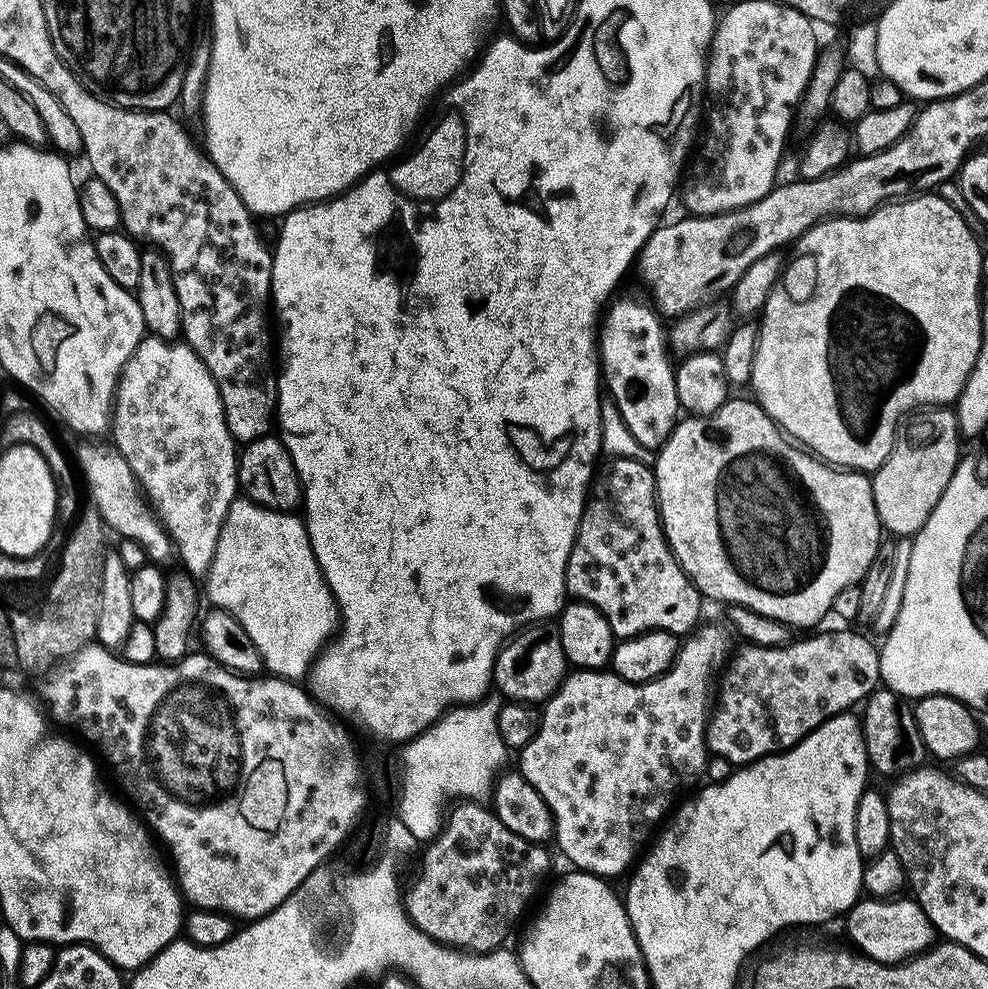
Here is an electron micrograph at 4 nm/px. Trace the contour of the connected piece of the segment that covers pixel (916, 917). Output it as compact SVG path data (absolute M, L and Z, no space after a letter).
M893 898L891 900L861 899L853 906L846 917L848 936L852 939L851 947L862 956L869 956L879 964L905 964L929 952L937 943L936 927L926 918L922 906L915 899Z

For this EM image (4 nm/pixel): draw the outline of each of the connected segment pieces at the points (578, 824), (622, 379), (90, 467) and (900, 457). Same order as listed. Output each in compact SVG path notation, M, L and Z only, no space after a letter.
M704 626L681 643L680 653L674 662L674 666L665 676L658 678L654 682L631 684L611 670L601 670L599 672L576 670L569 675L563 686L552 695L551 700L543 705L540 728L536 732L535 738L530 742L530 746L526 746L519 753L520 766L518 766L518 772L524 776L530 786L534 786L538 794L545 800L546 806L552 811L555 824L554 844L560 847L561 854L572 863L571 867L573 869L588 872L592 876L603 876L605 878L620 876L623 872L625 874L631 873L634 865L641 859L642 853L649 847L654 833L669 819L670 813L673 811L672 803L675 802L676 795L683 788L693 787L692 789L695 789L701 783L699 780L703 778L704 771L708 768L708 760L710 761L708 721L714 712L714 685L717 683L718 673L725 667L724 650L727 646L728 636L722 629Z
M620 300L607 309L598 332L598 351L602 369L602 384L610 395L611 403L622 414L630 434L642 442L642 446L659 450L670 438L670 434L682 419L682 409L676 385L676 368L670 355L670 336L666 331L665 321L651 303L643 304L640 300Z
M84 442L80 448L80 464L78 460L78 472L82 477L83 483L86 485L86 492L92 495L90 500L91 507L98 510L98 514L102 514L102 518L106 521L109 529L113 533L116 532L120 536L125 536L132 544L137 544L146 555L149 556L151 563L156 566L168 566L171 560L174 560L174 543L172 535L161 522L160 517L156 515L156 510L152 503L149 502L144 490L141 488L138 478L134 474L134 470L130 470L130 462L126 462L126 458L122 458L122 454L116 451L115 447L108 442Z
M941 406L917 410L904 421L896 437L896 445L892 448L890 458L886 458L883 466L871 477L874 506L878 506L880 526L887 535L889 532L892 536L915 538L924 529L926 522L930 522L930 514L934 514L938 502L942 502L942 494L946 494L960 465L962 459L960 444L962 445L962 437L958 418L951 407Z

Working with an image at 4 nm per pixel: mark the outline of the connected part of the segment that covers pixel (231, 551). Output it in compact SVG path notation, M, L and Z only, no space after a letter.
M247 498L236 499L222 526L222 538L218 538L218 550L206 577L207 584L206 596L212 599L211 607L238 618L242 630L246 630L254 646L258 646L265 669L277 679L293 682L305 679L320 653L337 635L340 610L318 566L307 523L299 515L275 512Z

